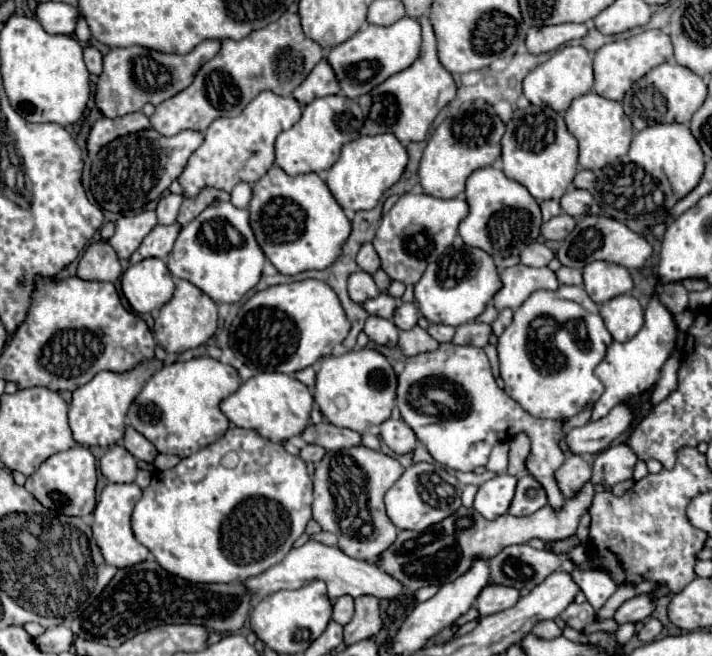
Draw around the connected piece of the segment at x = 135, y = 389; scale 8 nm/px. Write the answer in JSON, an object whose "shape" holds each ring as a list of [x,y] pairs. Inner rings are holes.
{"shape":[[[154,357],[150,361],[142,361],[142,365],[136,365],[134,369],[130,369],[130,373],[102,371],[90,383],[78,387],[72,393],[72,403],[70,403],[70,413],[68,413],[74,439],[82,445],[100,445],[100,447],[116,445],[124,437],[126,413],[132,401],[140,393],[142,385],[150,379],[150,375],[164,365],[166,365],[164,361]]]}

